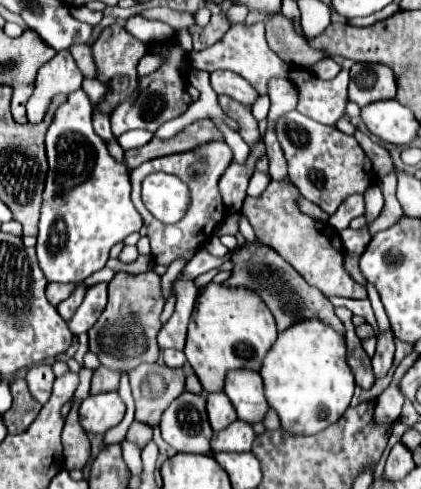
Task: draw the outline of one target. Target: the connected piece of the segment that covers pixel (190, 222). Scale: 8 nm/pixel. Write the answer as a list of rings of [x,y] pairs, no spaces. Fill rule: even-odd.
[[[213,140],[213,142],[205,142],[203,146],[181,152],[181,154],[169,154],[169,156],[149,160],[149,162],[141,164],[139,168],[131,170],[131,184],[133,184],[131,198],[133,198],[137,212],[143,218],[143,224],[147,226],[147,238],[151,242],[151,256],[153,256],[153,262],[157,266],[169,266],[171,262],[175,262],[179,258],[189,262],[195,256],[197,248],[203,246],[209,240],[209,236],[215,232],[215,228],[223,220],[223,214],[219,214],[223,208],[223,202],[221,202],[221,194],[217,190],[217,182],[221,178],[221,172],[225,172],[225,166],[229,166],[231,160],[233,160],[233,150],[225,142]],[[151,172],[173,174],[189,186],[189,196],[191,196],[189,198],[189,210],[187,210],[185,218],[181,218],[179,222],[175,222],[175,224],[155,222],[155,218],[143,208],[143,204],[141,204],[141,182]],[[207,224],[211,224],[211,226],[207,228]]]

